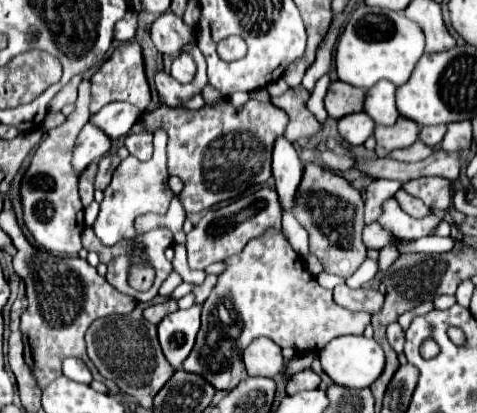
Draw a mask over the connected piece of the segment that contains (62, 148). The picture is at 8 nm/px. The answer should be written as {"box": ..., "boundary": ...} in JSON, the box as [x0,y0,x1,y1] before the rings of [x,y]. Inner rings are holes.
{"box":[22,79,90,257],"boundary":[[[84,79],[78,87],[76,111],[68,121],[52,129],[46,139],[38,145],[32,163],[22,181],[22,209],[24,223],[32,237],[52,255],[70,257],[80,251],[80,235],[84,231],[84,207],[78,197],[78,173],[72,167],[72,149],[78,137],[80,127],[88,121],[88,101],[90,101],[90,79]],[[48,177],[48,179],[46,179]]]}

